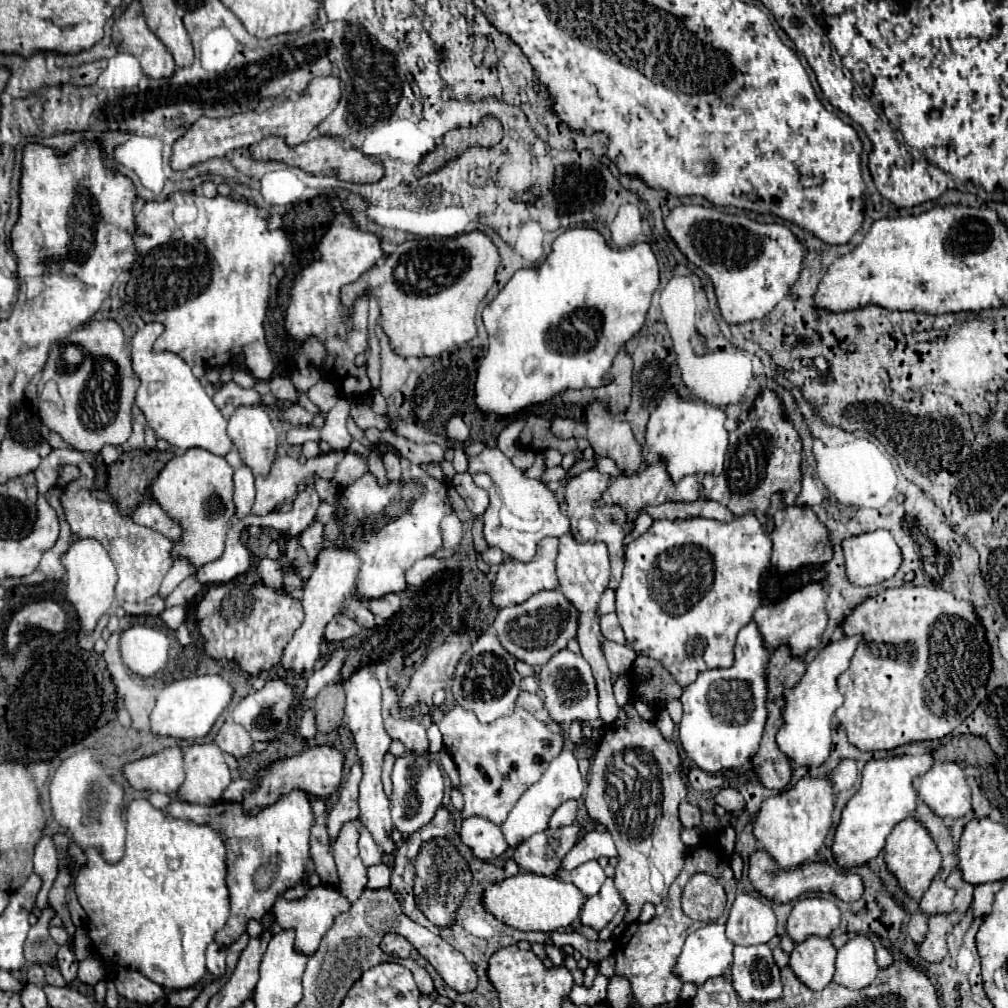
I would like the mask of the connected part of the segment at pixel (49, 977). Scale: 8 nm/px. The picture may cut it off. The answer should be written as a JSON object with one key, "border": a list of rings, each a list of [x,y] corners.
{"border":[[[44,964],[44,972],[46,972],[46,982],[50,986],[66,986],[66,980],[62,978],[62,974],[52,964]]]}

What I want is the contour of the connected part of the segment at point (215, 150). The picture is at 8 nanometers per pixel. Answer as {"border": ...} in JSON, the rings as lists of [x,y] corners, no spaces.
{"border":[[[318,76],[310,80],[306,90],[296,98],[288,100],[284,96],[274,98],[262,98],[256,110],[234,114],[230,118],[198,118],[194,126],[186,130],[186,134],[174,144],[174,154],[170,160],[170,166],[174,170],[186,170],[192,164],[206,162],[208,158],[226,156],[228,152],[242,148],[242,146],[254,146],[262,138],[268,136],[282,136],[288,146],[296,146],[300,142],[306,142],[310,132],[338,106],[342,98],[340,80],[336,76]]]}

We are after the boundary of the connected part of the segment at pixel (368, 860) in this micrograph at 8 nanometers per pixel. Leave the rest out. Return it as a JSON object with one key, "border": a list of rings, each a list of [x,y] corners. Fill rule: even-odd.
{"border":[[[360,826],[360,840],[358,840],[358,848],[360,848],[360,858],[364,860],[366,866],[374,866],[382,860],[382,852],[378,850],[378,844],[370,838],[370,832]]]}

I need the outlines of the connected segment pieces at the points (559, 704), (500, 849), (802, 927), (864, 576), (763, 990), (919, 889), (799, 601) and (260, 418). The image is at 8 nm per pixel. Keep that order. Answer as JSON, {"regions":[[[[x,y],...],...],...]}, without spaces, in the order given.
{"regions":[[[[560,650],[550,658],[548,664],[540,668],[538,678],[544,694],[544,706],[556,722],[570,724],[572,720],[580,720],[580,722],[588,722],[592,728],[602,726],[602,720],[598,716],[598,706],[596,706],[598,694],[596,694],[592,670],[582,656],[576,656],[570,650]]],[[[466,818],[460,826],[462,842],[472,848],[474,856],[480,860],[492,860],[506,852],[508,842],[502,834],[502,828],[486,818]]],[[[820,896],[802,898],[794,904],[792,914],[786,922],[786,930],[794,942],[802,942],[808,936],[830,936],[832,930],[840,924],[838,906]]],[[[874,530],[860,536],[852,536],[842,542],[846,558],[846,576],[856,586],[876,586],[890,580],[902,566],[902,550],[888,530]]],[[[768,944],[734,946],[732,984],[744,1002],[766,1004],[782,998],[780,968]]],[[[906,818],[898,826],[894,826],[892,834],[886,838],[884,860],[888,870],[898,878],[898,884],[916,900],[920,900],[922,894],[928,890],[932,878],[938,874],[942,864],[942,856],[934,846],[934,838],[916,818]]],[[[810,582],[810,584],[802,586],[798,592],[788,594],[780,602],[762,604],[754,612],[754,622],[760,626],[760,632],[766,640],[766,646],[776,648],[780,644],[788,644],[792,654],[798,654],[798,656],[802,656],[810,648],[818,648],[822,642],[822,634],[828,626],[826,600],[828,600],[826,582]]],[[[264,404],[238,406],[228,420],[228,436],[254,474],[268,474],[276,458],[276,430]]]]}

